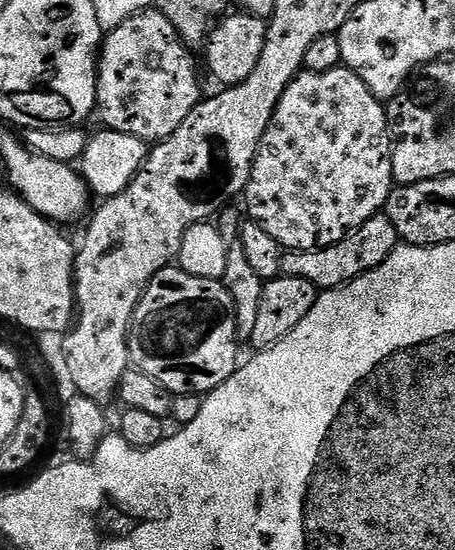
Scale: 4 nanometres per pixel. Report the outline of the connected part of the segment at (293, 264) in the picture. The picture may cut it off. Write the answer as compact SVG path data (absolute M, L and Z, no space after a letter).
M386 212L373 215L365 224L345 235L337 244L320 250L291 250L283 255L283 274L297 276L301 280L309 280L320 291L335 290L339 286L360 278L365 272L385 264L389 256L401 244L397 228L393 228L393 220L389 220Z

